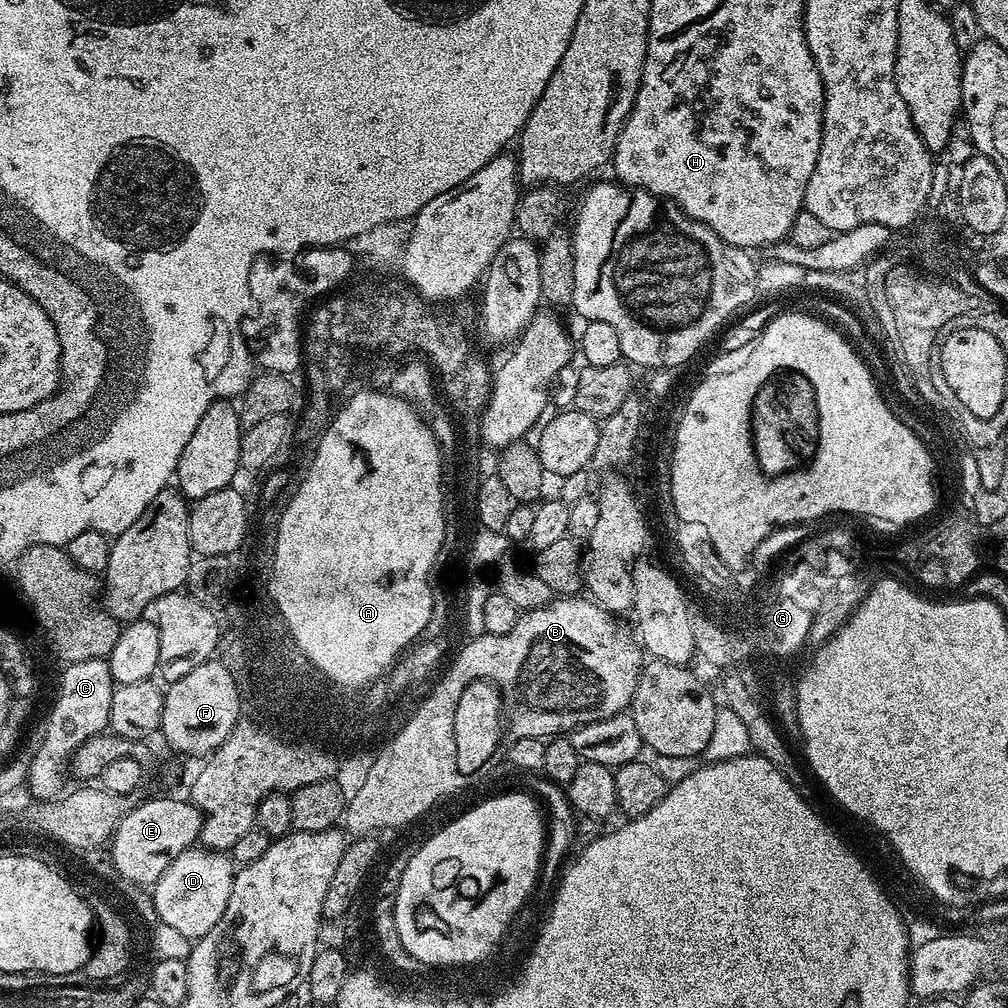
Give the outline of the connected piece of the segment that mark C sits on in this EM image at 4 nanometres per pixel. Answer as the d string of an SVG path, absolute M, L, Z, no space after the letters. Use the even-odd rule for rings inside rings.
M107 659L103 660L91 660L90 662L74 662L73 664L67 665L63 669L65 672L60 676L60 689L56 692L56 701L52 704L52 709L48 712L48 721L44 724L44 737L40 740L40 745L36 748L36 753L32 756L32 761L28 764L28 788L33 792L32 796L35 797L37 801L46 801L57 799L65 791L64 787L64 772L66 776L66 769L69 767L72 755L78 750L78 746L82 746L82 742L86 742L91 738L91 736L101 735L108 728L108 719L110 718L110 702L112 701L112 690L114 687L114 681L110 670L108 669Z

